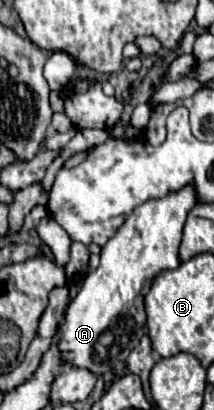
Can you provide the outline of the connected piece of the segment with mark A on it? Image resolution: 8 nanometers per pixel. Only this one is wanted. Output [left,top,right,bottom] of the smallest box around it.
[57,187,197,381]

